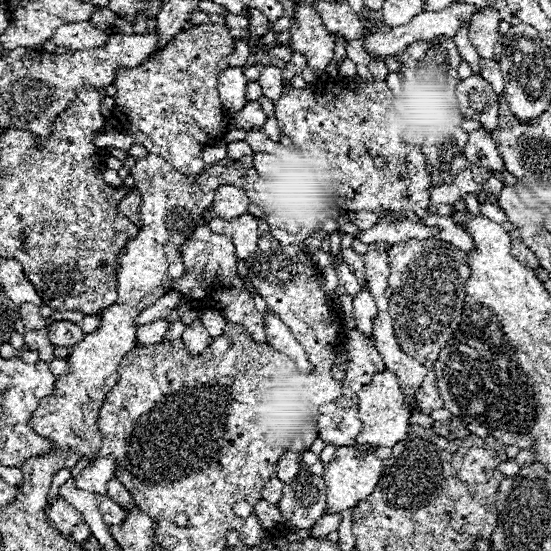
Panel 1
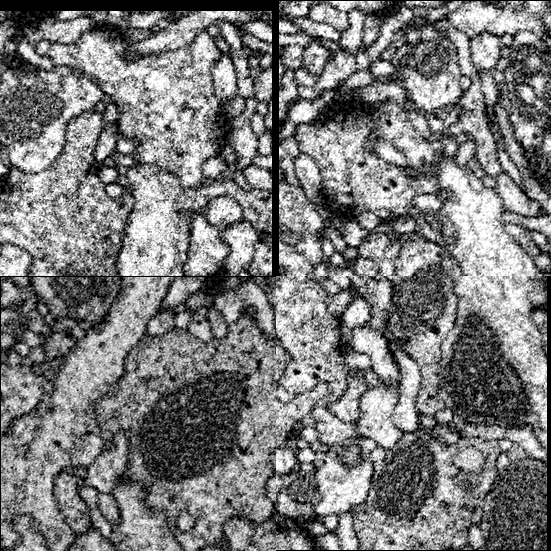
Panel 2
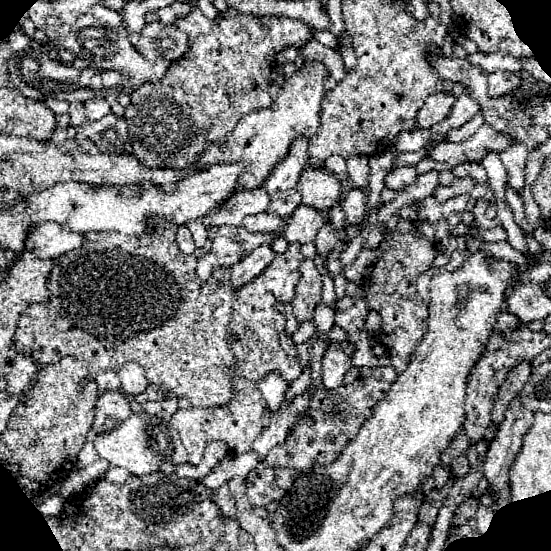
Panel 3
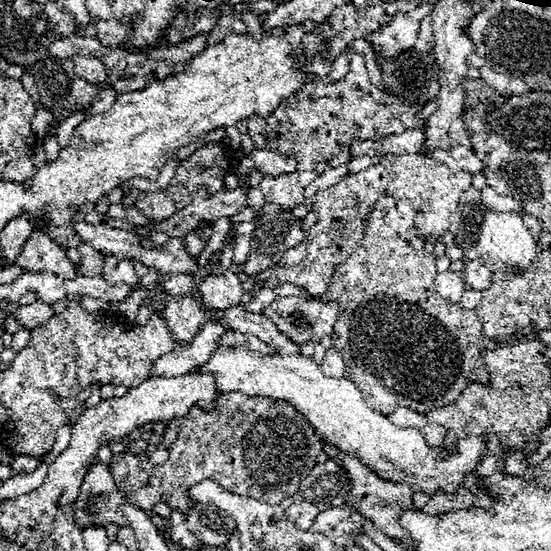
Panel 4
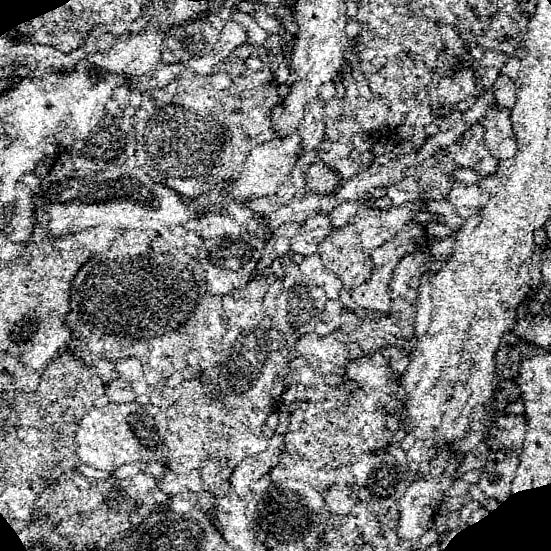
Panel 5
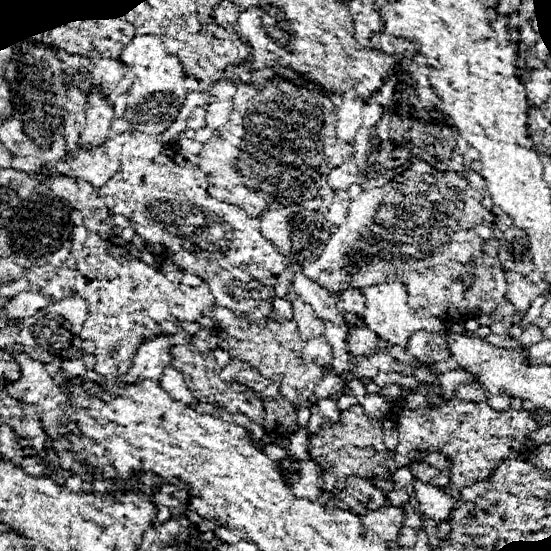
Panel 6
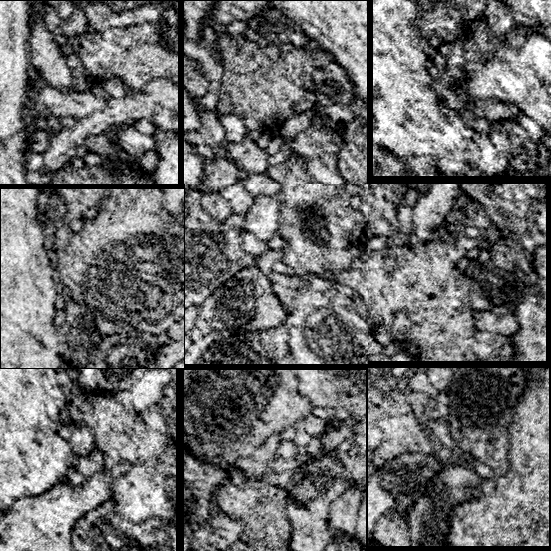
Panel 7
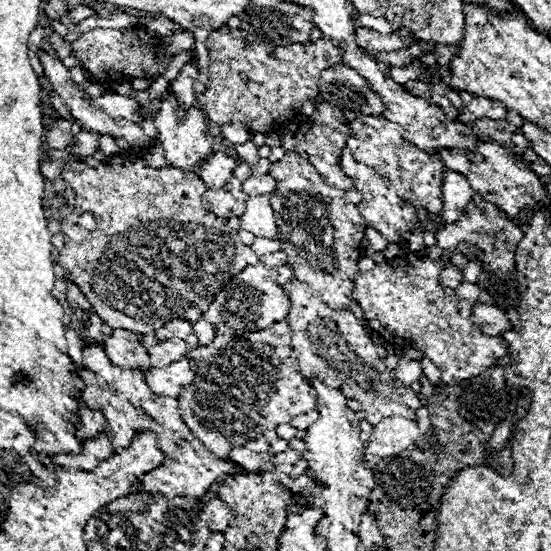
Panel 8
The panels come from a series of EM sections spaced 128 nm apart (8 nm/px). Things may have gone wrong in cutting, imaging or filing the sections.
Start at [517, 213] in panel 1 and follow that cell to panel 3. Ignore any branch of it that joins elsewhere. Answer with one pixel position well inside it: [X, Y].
[512, 342]

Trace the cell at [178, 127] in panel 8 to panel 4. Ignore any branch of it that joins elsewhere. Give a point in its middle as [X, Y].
[335, 406]

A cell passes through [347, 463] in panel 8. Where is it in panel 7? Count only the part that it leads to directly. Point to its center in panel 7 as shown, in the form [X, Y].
[344, 514]

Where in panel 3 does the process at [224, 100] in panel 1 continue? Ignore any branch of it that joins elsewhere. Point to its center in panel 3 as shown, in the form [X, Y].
[435, 110]

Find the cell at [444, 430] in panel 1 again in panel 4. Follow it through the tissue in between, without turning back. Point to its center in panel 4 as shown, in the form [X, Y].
[458, 134]

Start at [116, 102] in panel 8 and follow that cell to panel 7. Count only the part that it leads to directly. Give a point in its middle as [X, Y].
[78, 105]

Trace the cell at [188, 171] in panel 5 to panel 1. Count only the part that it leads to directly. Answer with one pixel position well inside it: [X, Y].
[54, 190]

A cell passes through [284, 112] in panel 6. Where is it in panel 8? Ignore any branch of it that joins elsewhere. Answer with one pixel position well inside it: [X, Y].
[231, 402]

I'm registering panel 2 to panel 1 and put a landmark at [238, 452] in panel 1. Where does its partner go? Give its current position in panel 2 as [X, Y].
[239, 453]

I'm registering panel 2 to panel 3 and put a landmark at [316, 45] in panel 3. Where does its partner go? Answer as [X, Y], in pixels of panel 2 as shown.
[102, 124]

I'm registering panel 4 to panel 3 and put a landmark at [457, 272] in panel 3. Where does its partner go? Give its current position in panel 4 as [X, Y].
[130, 168]

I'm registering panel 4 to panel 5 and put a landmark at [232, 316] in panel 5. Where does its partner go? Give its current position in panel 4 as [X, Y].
[335, 269]

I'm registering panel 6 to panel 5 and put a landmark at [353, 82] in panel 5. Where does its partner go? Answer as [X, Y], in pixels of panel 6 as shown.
[448, 392]

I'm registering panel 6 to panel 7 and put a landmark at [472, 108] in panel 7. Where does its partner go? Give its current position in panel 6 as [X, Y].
[153, 492]

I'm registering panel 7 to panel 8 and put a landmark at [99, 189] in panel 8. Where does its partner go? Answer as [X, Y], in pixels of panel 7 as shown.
[99, 194]

